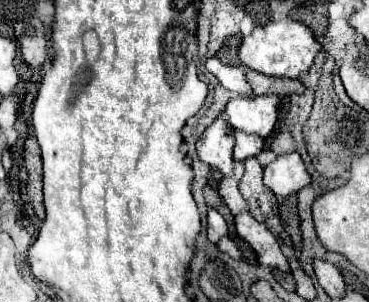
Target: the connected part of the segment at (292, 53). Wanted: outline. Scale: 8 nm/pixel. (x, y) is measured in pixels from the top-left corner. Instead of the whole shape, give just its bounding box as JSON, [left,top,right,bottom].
[238,19,320,79]

